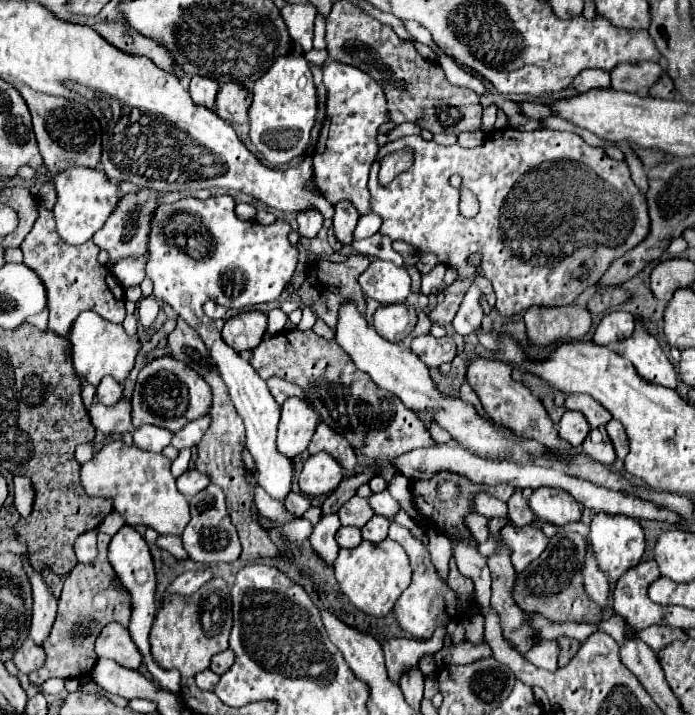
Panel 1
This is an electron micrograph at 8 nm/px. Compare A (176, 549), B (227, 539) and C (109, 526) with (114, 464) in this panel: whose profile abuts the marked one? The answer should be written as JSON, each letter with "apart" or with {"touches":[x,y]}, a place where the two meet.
{"A":{"touches":[170,534]},"B":{"touches":[189,519]},"C":{"touches":[121,515]}}

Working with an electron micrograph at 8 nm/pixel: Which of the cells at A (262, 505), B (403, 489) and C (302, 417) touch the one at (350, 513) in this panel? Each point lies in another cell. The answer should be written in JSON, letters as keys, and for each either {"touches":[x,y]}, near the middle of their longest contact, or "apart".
{"A":"apart","B":"apart","C":"apart"}

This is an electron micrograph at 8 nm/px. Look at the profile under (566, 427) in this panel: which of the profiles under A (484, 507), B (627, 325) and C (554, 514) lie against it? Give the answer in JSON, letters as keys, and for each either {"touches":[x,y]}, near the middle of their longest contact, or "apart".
{"A":"apart","B":"apart","C":"apart"}

